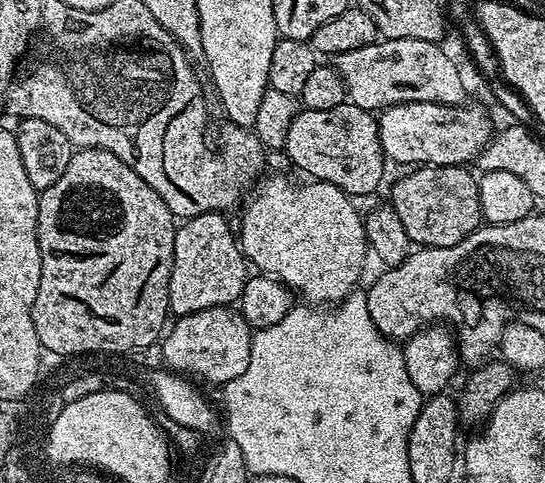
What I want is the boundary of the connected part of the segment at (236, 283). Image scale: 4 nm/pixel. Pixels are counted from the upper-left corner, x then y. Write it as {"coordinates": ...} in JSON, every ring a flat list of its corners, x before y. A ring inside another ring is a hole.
{"coordinates":[[221,212,187,217,175,228,168,303,175,318,212,307,233,306,241,298,248,276,248,262,239,238]]}

